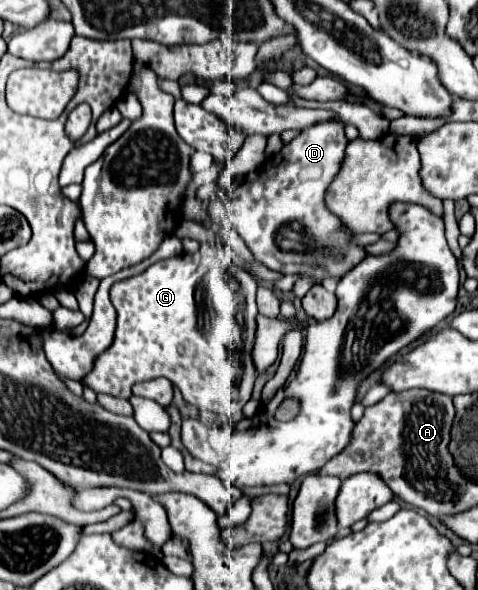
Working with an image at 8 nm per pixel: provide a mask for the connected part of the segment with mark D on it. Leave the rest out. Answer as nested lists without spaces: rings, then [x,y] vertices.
[[[342,121],[318,123],[316,127],[308,127],[294,141],[284,145],[284,149],[278,155],[262,163],[256,175],[244,177],[228,193],[228,219],[236,227],[236,231],[240,233],[240,237],[244,239],[258,263],[284,275],[302,273],[304,277],[316,277],[318,281],[324,281],[330,277],[340,279],[346,271],[350,271],[350,267],[354,267],[366,257],[364,249],[352,243],[352,233],[346,231],[338,223],[338,219],[330,215],[330,211],[326,211],[324,205],[324,189],[330,185],[330,179],[334,179],[334,175],[338,173],[346,145],[348,139],[344,135]]]

